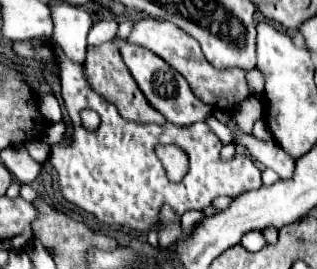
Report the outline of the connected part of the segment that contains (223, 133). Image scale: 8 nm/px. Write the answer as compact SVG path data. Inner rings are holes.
M211 115L211 119L207 119L207 125L215 131L215 135L223 141L223 145L227 145L228 143L235 143L235 133L233 133L233 129L231 127L227 127L227 125L223 125L223 123L219 123L217 119L215 119L215 115Z

